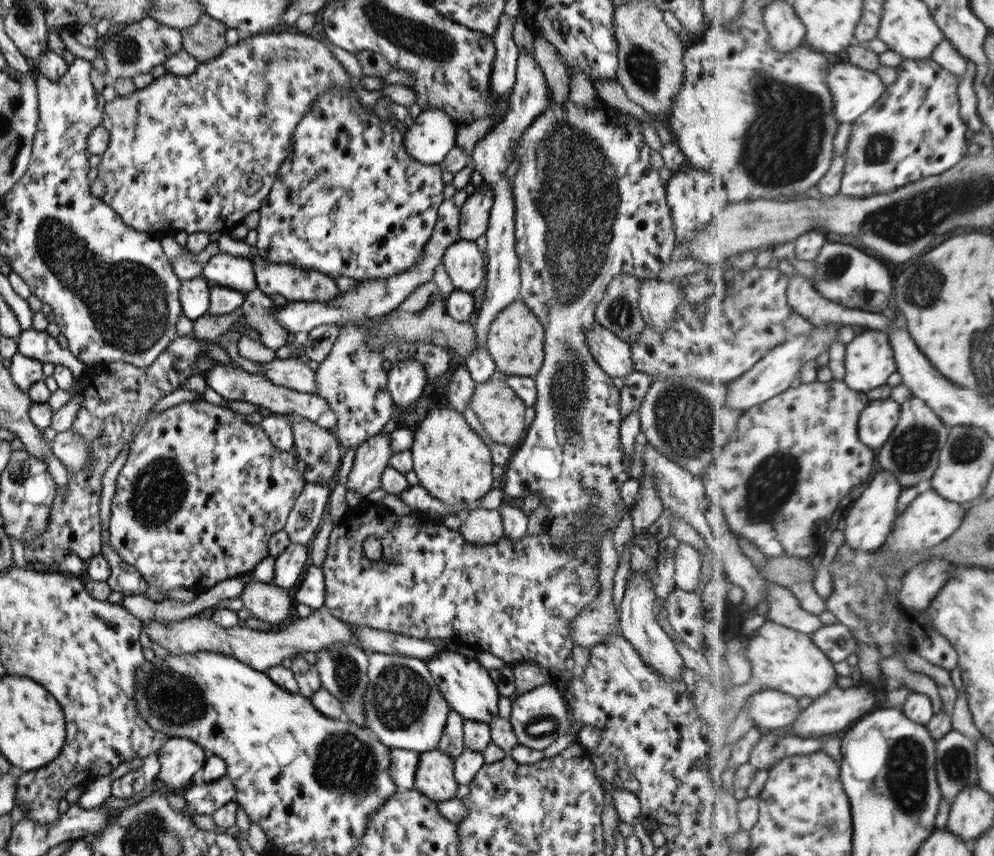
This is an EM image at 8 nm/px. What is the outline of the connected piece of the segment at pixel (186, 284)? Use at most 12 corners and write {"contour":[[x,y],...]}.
{"contour":[[202,276],[181,281],[183,316],[207,312],[212,284]]}

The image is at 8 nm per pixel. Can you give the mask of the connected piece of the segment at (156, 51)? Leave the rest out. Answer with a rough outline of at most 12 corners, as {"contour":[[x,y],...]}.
{"contour":[[149,16],[99,45],[109,81],[183,49],[181,31]]}

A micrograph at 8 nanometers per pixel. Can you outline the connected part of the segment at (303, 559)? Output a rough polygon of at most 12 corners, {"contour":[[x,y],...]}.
{"contour":[[291,542],[275,558],[274,585],[296,586],[306,544]]}

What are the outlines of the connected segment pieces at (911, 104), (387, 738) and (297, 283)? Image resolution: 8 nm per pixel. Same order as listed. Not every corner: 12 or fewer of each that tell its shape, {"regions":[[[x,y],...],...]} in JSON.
{"regions":[[[905,59],[853,123],[842,194],[945,174],[970,154],[961,76]],[[374,652],[366,727],[438,749],[451,706],[426,662]],[[253,260],[257,287],[294,302],[330,302],[335,279]]]}

